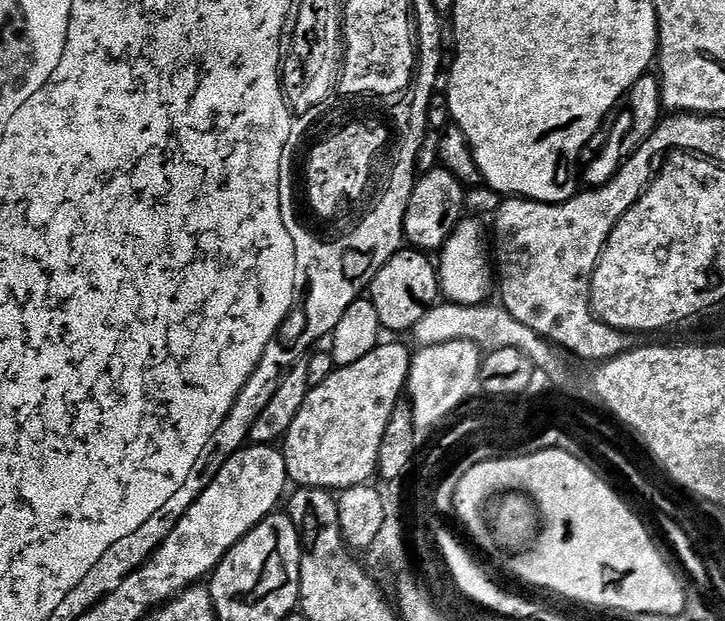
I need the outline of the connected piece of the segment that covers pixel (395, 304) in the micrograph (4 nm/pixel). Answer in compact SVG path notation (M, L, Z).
M401 250L396 257L388 263L384 269L376 275L376 279L370 285L370 299L376 305L378 314L380 315L381 325L385 329L388 328L392 332L404 332L415 328L418 322L422 322L422 318L428 313L429 308L436 307L440 296L440 276L436 273L436 268L427 260L425 253L420 250Z

